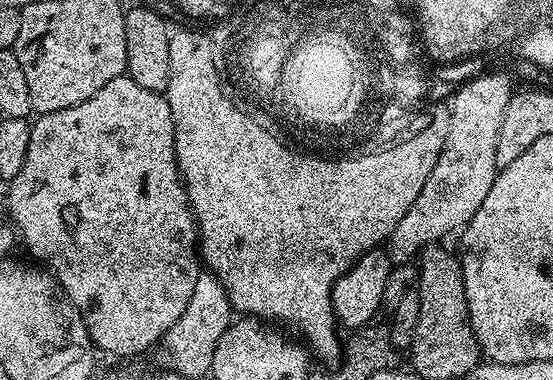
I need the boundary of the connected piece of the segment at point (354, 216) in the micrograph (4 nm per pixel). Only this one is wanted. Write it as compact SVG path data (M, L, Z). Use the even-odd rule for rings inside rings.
M190 29L170 34L170 78L164 96L172 111L178 171L198 223L201 260L224 287L231 310L239 309L239 314L253 315L266 323L287 325L282 326L287 330L299 329L305 348L317 360L337 362L340 329L332 307L332 287L369 249L379 248L396 223L404 219L408 207L416 203L416 195L440 159L450 106L435 104L430 122L419 133L411 132L377 153L345 159L307 155L287 147L227 99L218 82L216 63L212 63L213 54L214 43L207 34L205 37Z

